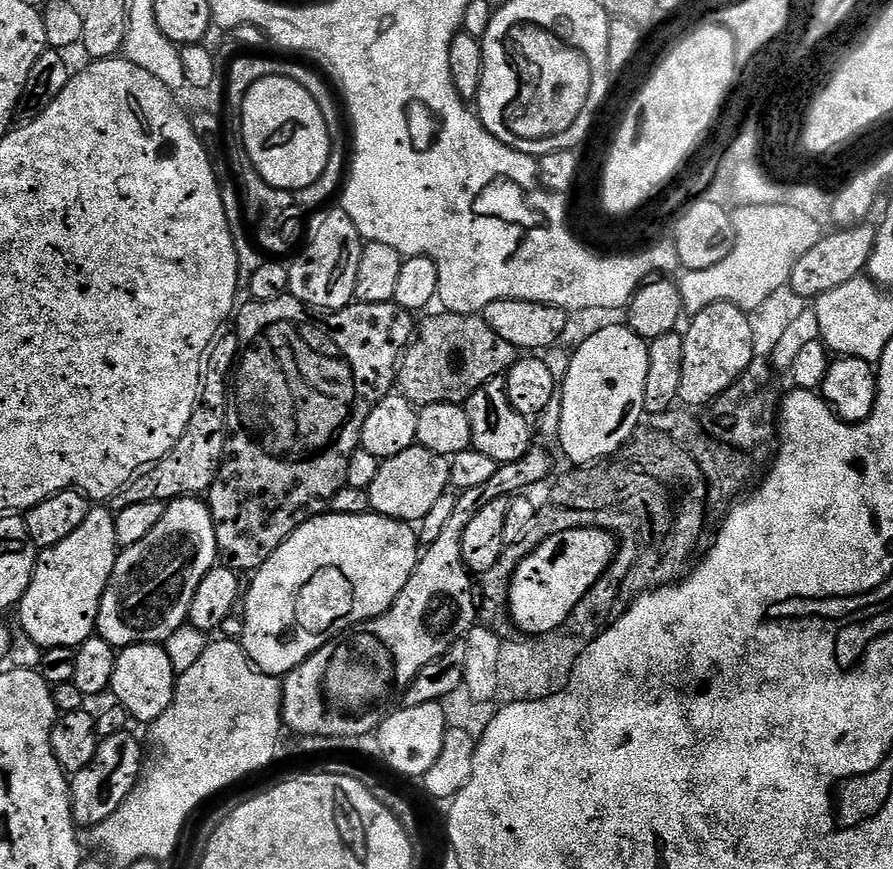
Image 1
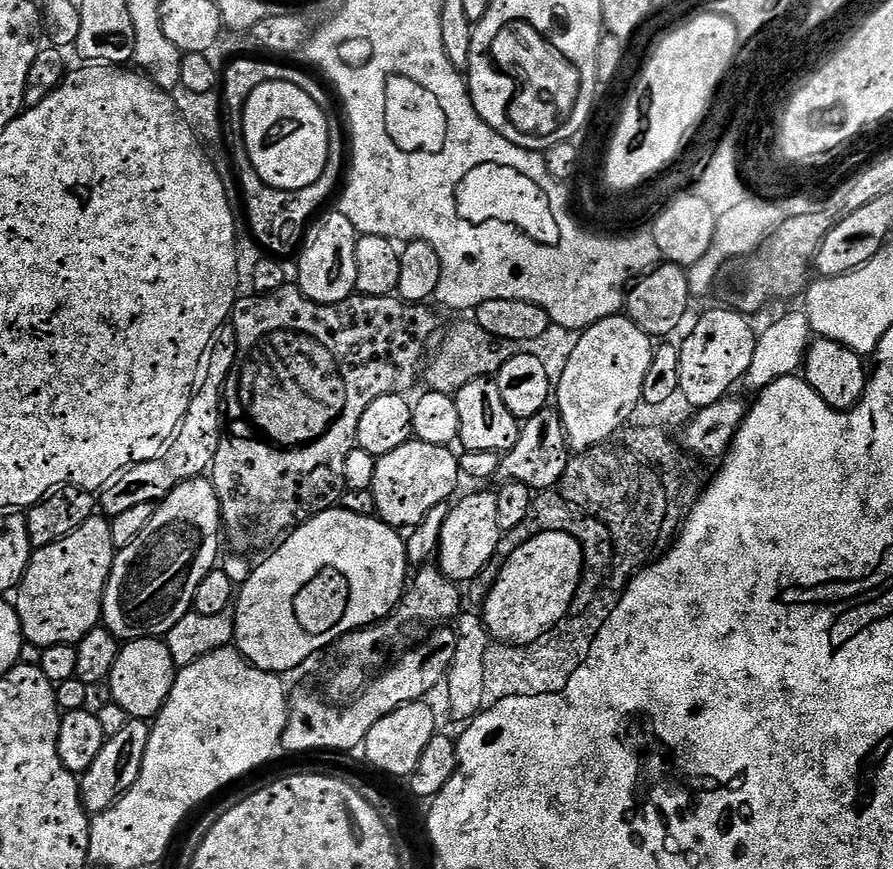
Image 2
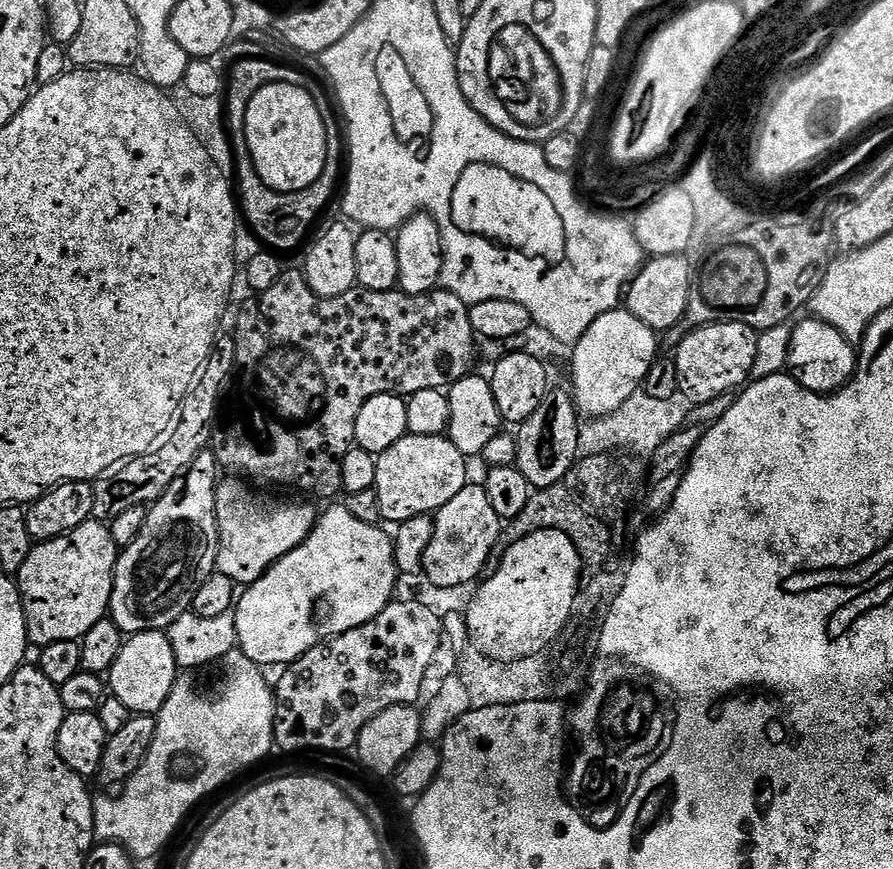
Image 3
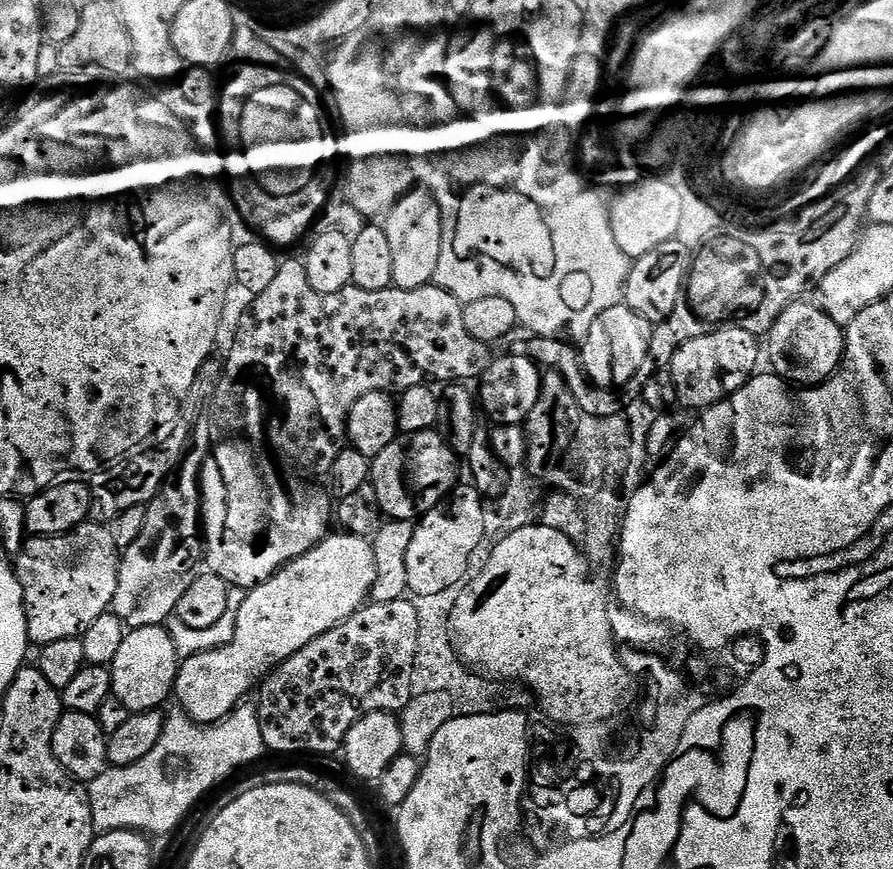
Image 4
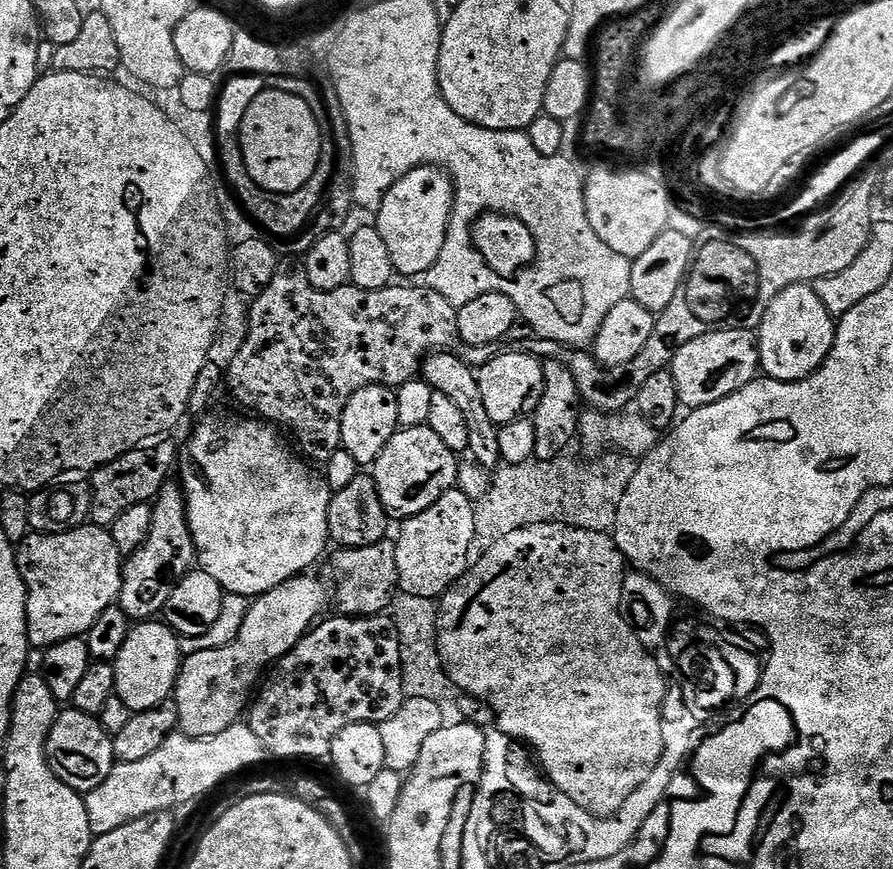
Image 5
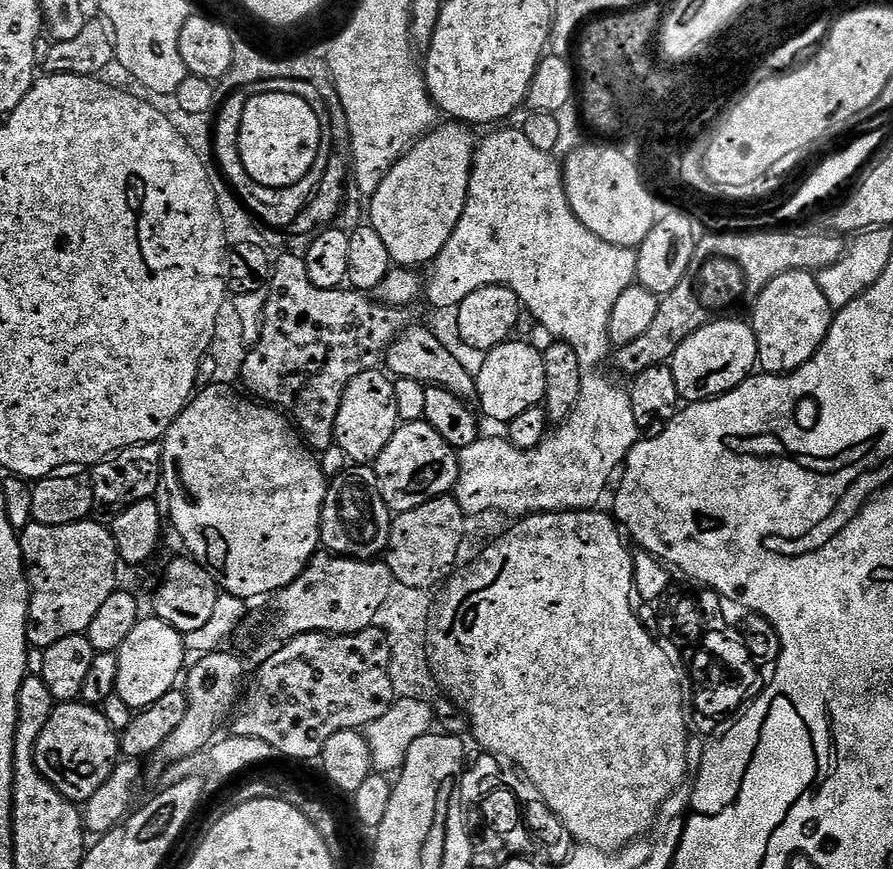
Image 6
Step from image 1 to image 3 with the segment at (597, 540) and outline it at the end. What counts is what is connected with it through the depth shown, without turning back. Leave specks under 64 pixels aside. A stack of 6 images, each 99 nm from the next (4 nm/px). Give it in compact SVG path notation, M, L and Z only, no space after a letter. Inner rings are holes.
M556 529L532 533L506 549L495 572L487 577L488 581L473 596L471 594L467 601L466 619L471 647L476 647L484 658L503 662L543 653L549 637L555 635L564 616L567 616L572 583L575 583L576 578L575 549L574 542Z

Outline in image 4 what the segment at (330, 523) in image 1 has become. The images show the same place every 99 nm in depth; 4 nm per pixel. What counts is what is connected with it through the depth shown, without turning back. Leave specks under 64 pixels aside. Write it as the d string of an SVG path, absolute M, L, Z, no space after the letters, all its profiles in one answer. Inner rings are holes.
M343 530L325 536L324 541L314 546L306 554L291 560L285 568L280 569L266 582L256 585L248 593L237 616L237 629L233 641L221 648L210 649L185 659L176 669L175 699L180 699L179 707L195 724L217 724L224 720L236 708L241 707L244 695L255 689L269 674L276 671L285 660L295 652L302 650L314 638L326 634L326 630L334 630L342 622L346 622L355 612L369 603L376 563L372 540L354 536Z

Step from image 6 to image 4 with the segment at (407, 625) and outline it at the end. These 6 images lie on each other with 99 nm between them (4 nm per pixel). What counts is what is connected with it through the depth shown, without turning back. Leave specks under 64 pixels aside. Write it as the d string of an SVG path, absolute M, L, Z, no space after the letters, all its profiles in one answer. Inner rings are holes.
M455 589L442 591L441 594L416 595L412 604L419 610L419 648L415 656L414 676L411 678L412 696L425 694L450 693L455 701L466 706L465 715L477 716L480 713L493 712L499 699L501 683L488 679L471 669L459 659L451 634L452 612L460 599Z

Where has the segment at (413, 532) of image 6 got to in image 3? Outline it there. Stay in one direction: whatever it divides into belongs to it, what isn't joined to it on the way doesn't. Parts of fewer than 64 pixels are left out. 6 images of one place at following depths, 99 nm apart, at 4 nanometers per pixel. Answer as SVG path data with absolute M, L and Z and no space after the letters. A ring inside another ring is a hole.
M469 483L446 506L442 506L432 521L433 534L424 551L422 576L434 587L463 589L476 575L484 572L488 555L496 544L502 522L490 507L490 498L479 483Z

